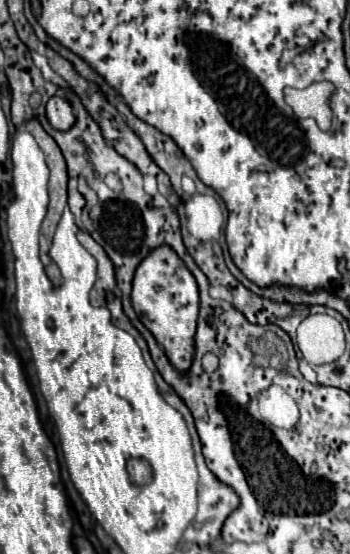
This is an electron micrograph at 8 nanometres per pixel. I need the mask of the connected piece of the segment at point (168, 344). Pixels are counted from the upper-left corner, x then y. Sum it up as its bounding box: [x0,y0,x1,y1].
[132,245,198,373]

